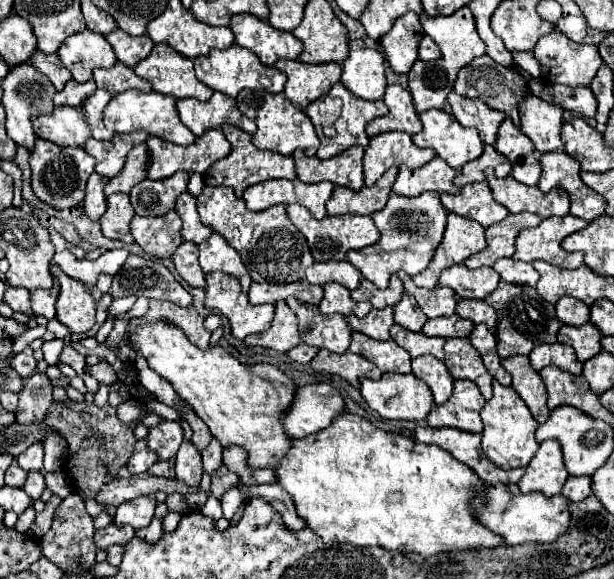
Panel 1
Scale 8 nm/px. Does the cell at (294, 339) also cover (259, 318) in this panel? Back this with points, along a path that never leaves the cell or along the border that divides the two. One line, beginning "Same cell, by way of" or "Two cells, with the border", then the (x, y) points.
Two cells, with the border (244, 341), (249, 335), (255, 333), (262, 333), (263, 331), (269, 329), (271, 321), (273, 320), (275, 314), (275, 304)

